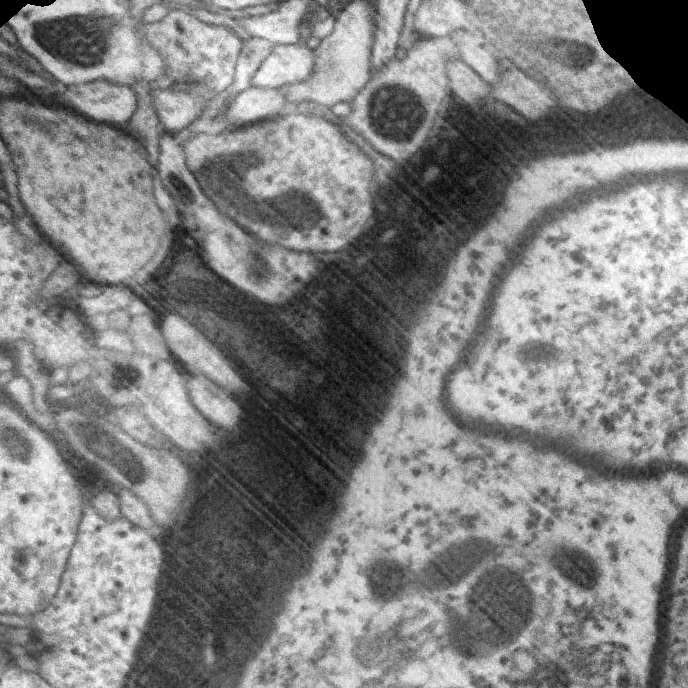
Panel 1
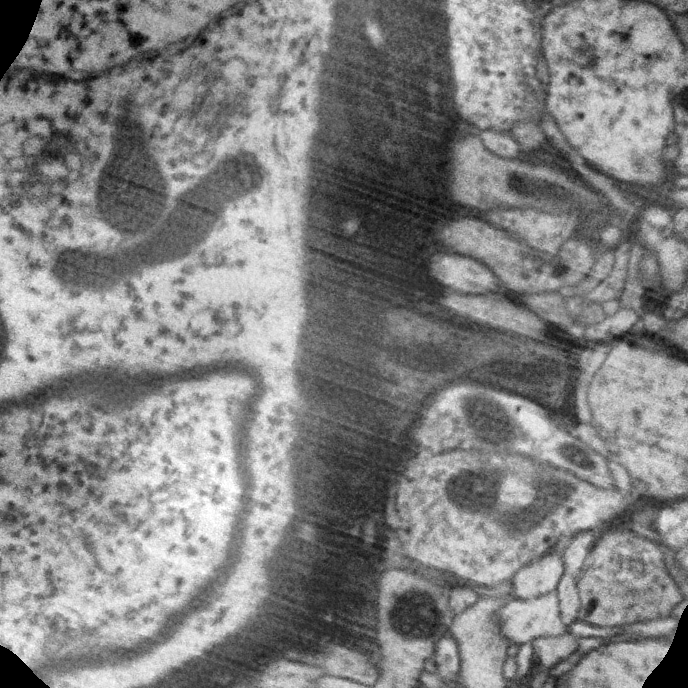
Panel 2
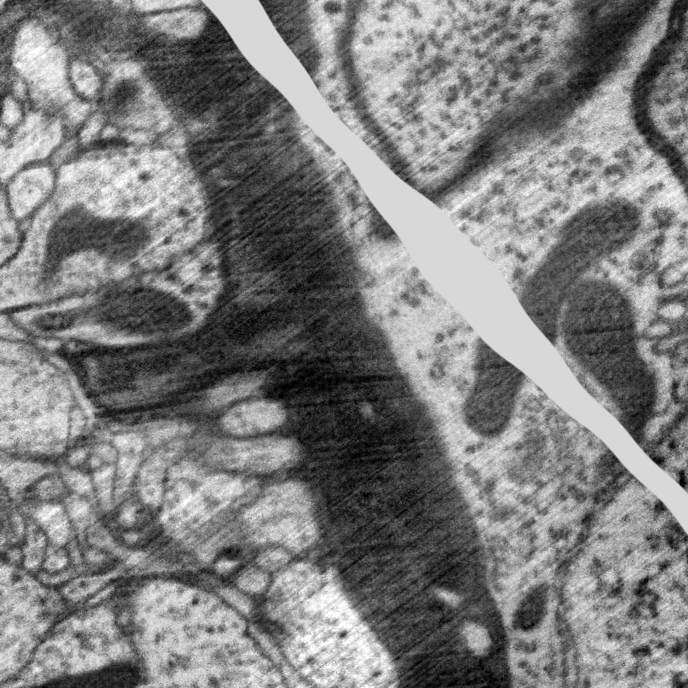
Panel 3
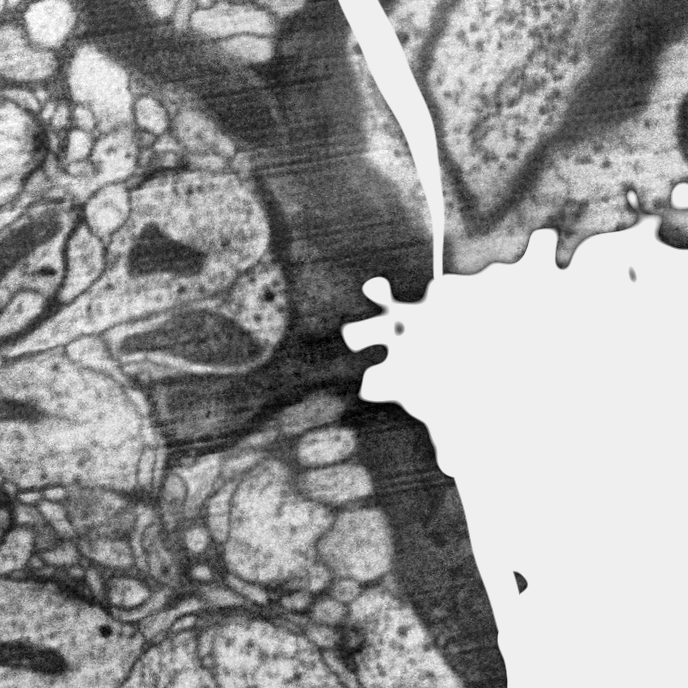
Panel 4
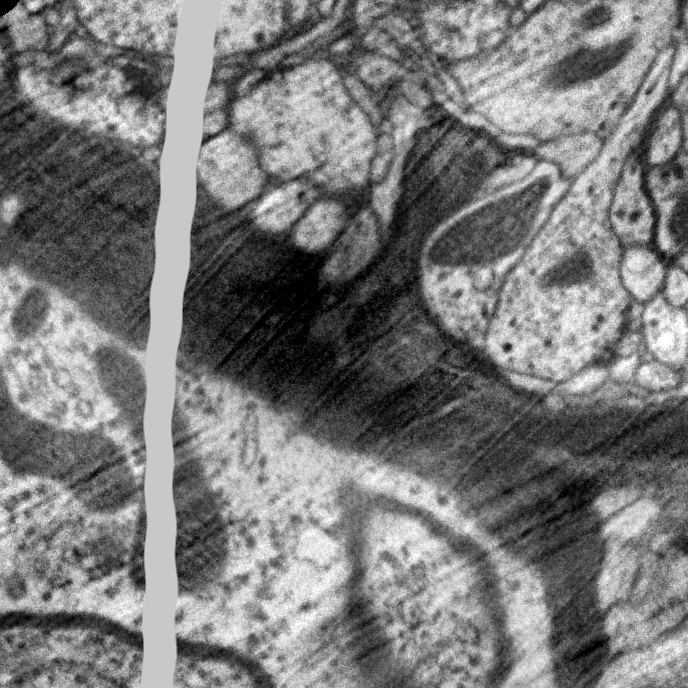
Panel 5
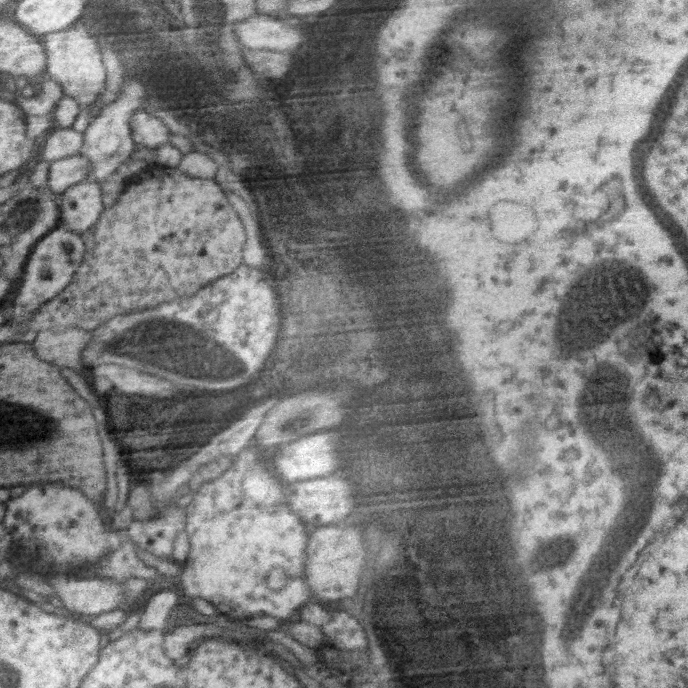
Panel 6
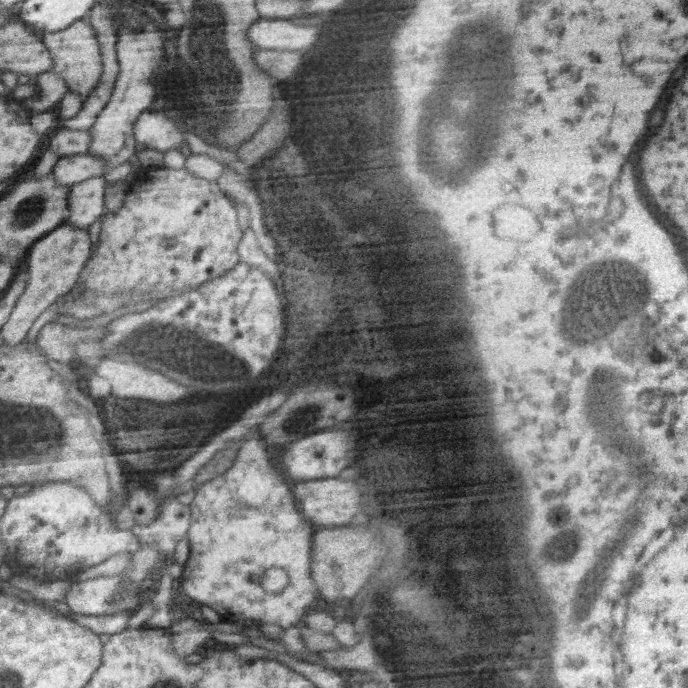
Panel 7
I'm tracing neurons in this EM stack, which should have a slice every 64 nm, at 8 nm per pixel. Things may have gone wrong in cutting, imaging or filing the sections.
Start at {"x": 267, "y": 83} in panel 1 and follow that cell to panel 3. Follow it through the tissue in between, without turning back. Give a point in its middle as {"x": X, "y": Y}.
{"x": 33, "y": 140}

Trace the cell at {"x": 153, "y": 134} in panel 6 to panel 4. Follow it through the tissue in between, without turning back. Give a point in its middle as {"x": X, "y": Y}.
{"x": 149, "y": 115}

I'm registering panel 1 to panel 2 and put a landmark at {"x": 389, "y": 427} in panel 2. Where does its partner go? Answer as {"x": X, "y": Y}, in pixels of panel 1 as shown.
{"x": 347, "y": 296}

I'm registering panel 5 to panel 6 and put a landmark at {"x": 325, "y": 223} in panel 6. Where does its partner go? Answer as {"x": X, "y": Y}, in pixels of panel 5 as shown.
{"x": 441, "y": 423}

